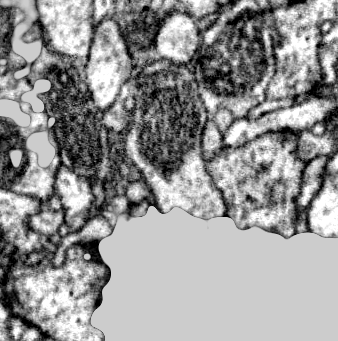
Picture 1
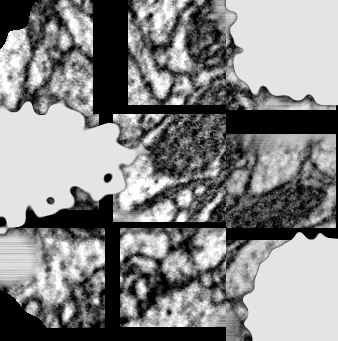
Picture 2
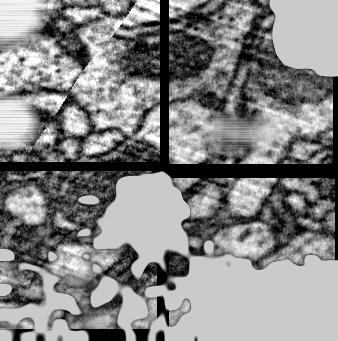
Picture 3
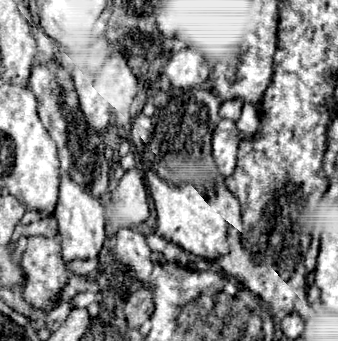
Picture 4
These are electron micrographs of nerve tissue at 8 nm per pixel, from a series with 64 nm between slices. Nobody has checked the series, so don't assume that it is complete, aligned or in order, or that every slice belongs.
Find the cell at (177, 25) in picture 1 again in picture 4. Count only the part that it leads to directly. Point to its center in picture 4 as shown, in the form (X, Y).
(187, 68)

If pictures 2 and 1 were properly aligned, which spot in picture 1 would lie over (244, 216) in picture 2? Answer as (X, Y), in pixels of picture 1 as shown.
(93, 137)

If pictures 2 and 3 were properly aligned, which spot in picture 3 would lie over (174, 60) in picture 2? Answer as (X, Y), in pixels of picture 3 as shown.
(56, 128)

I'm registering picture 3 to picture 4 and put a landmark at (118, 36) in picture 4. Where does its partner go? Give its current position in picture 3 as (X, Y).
(27, 278)

